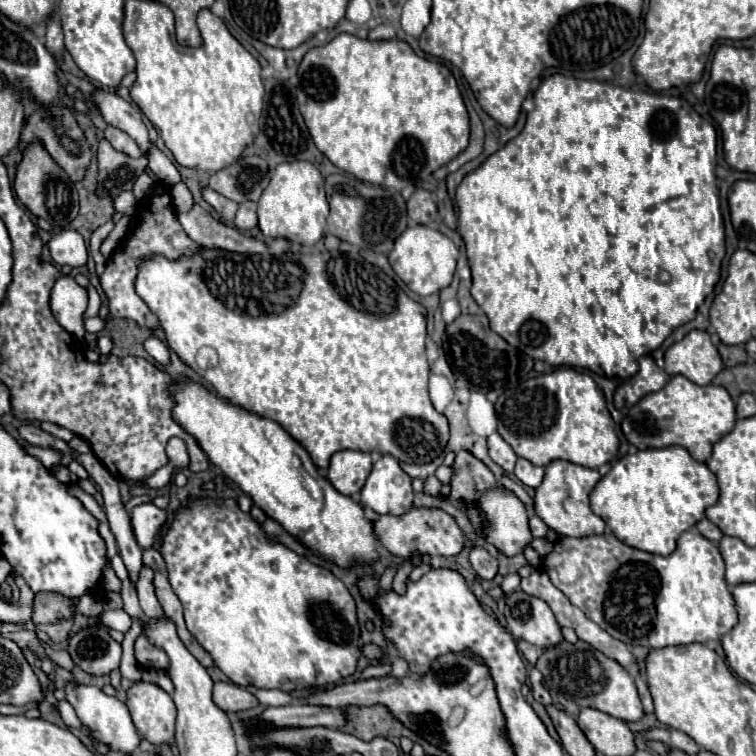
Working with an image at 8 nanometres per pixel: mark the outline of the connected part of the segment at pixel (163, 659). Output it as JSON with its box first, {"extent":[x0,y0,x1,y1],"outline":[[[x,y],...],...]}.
{"extent":[135,634,169,670],"outline":[[[139,634],[139,638],[135,640],[135,658],[147,670],[167,670],[169,668],[169,656],[165,654],[165,650],[149,642],[145,634]]]}

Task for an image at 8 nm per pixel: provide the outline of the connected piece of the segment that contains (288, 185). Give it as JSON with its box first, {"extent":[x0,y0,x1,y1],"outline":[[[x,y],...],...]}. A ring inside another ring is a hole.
{"extent":[257,160,329,246],"outline":[[[303,160],[279,164],[271,176],[269,186],[263,190],[257,202],[259,228],[265,238],[285,236],[291,242],[299,242],[303,246],[317,244],[325,234],[325,220],[329,216],[329,204],[323,188],[321,172]]]}

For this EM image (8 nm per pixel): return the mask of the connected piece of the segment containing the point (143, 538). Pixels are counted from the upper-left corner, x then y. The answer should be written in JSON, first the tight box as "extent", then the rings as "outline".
{"extent":[131,502,165,548],"outline":[[[151,502],[139,504],[131,510],[131,528],[141,548],[149,548],[155,542],[155,536],[163,522],[165,522],[165,512]]]}

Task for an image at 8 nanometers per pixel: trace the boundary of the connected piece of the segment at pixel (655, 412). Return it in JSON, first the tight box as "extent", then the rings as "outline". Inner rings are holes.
{"extent":[621,376,735,462],"outline":[[[673,376],[659,392],[643,396],[629,410],[621,428],[625,438],[639,450],[677,444],[689,450],[695,460],[707,462],[713,444],[733,430],[735,420],[735,404],[723,386],[697,386],[685,376]]]}

